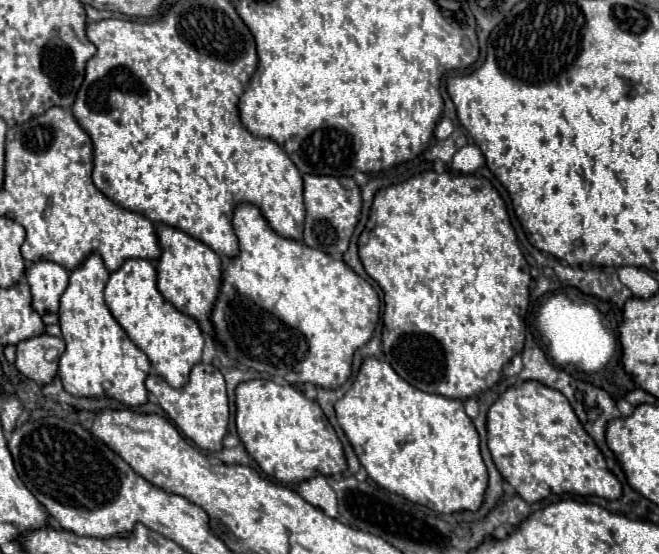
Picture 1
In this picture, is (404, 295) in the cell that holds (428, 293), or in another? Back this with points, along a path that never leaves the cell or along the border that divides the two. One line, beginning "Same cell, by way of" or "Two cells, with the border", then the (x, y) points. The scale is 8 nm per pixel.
Same cell, by way of (416, 297)

